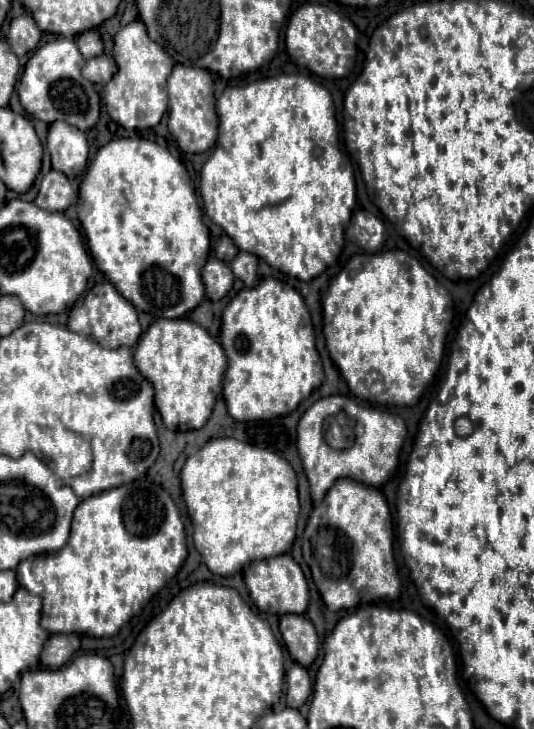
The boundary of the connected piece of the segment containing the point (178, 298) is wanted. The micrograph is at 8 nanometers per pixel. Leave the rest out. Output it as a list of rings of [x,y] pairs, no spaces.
[[[141,137],[115,138],[103,145],[81,181],[77,217],[93,261],[139,311],[157,317],[183,317],[203,301],[205,285],[201,283],[201,267],[207,263],[211,249],[209,229],[203,223],[185,165],[165,147]]]

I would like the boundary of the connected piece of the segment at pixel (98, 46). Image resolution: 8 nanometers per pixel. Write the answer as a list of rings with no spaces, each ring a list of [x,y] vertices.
[[[97,29],[81,33],[75,41],[77,41],[77,47],[79,47],[79,51],[83,53],[85,59],[97,57],[97,55],[103,53],[103,41],[101,41],[101,35],[97,33]]]

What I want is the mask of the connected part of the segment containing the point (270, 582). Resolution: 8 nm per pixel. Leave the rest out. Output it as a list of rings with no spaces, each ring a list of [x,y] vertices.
[[[277,555],[273,559],[255,561],[245,569],[245,585],[249,589],[251,601],[265,613],[285,615],[285,613],[305,613],[309,605],[309,589],[301,567],[291,555]]]

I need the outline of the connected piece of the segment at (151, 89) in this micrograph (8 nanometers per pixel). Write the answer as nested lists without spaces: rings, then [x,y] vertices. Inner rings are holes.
[[[141,21],[125,25],[115,35],[113,59],[117,61],[117,73],[105,85],[107,113],[125,129],[155,127],[167,111],[165,83],[173,71],[173,59],[169,59],[169,55],[165,55],[165,51],[149,39],[147,29]]]

